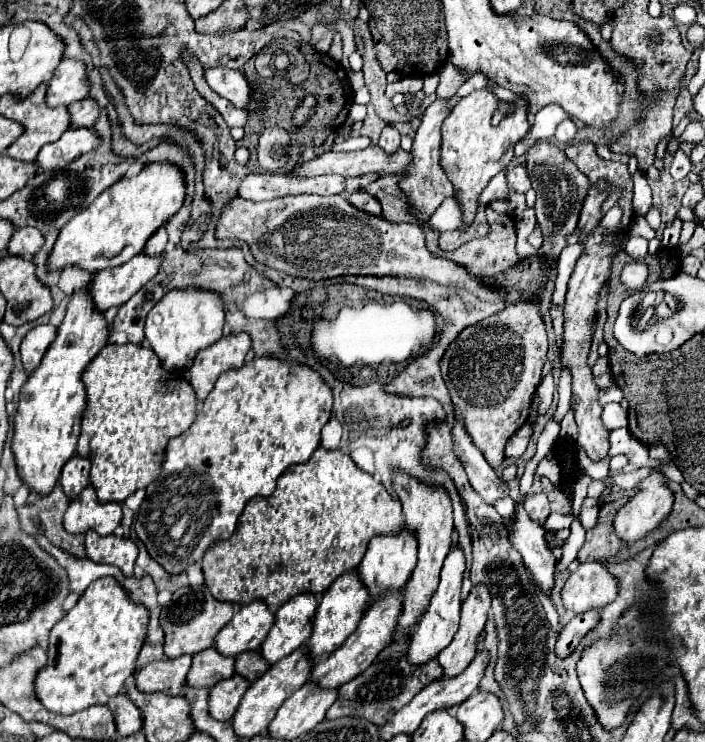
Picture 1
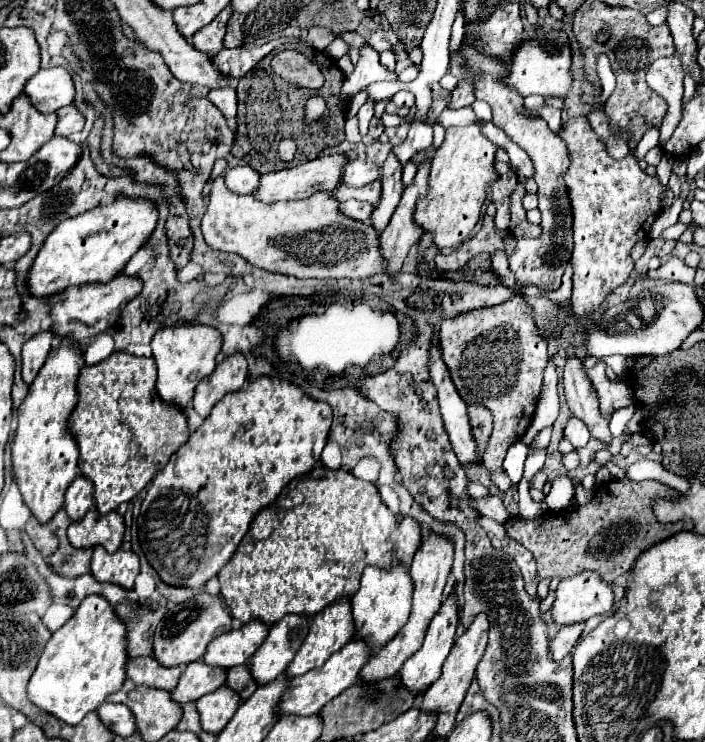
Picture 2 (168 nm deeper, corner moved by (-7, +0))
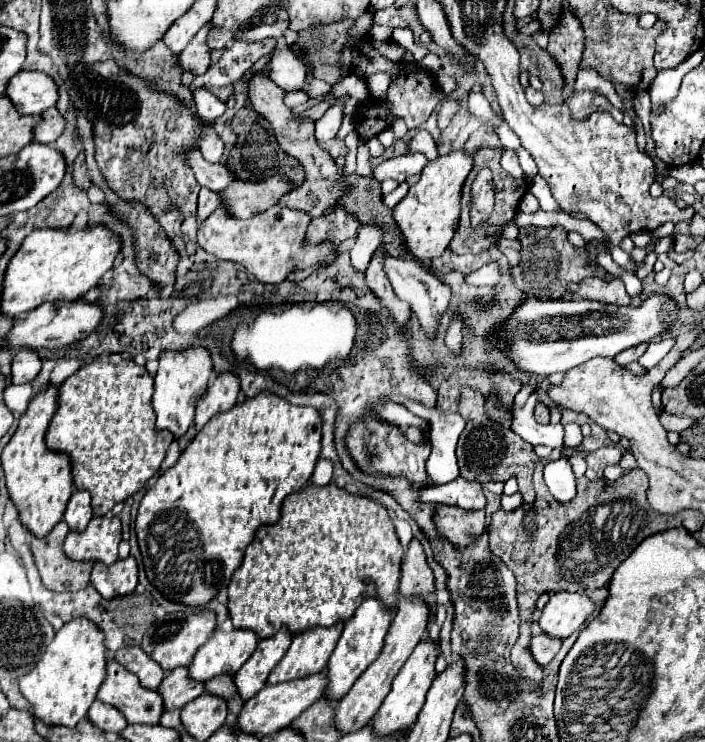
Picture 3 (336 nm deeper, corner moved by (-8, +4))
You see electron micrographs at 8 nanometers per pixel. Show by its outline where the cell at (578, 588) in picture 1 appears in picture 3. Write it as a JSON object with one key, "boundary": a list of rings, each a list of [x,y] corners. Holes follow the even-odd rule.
{"boundary":[[[557,592],[543,608],[539,626],[547,636],[565,640],[583,626],[583,622],[593,614],[593,610],[595,604],[589,600],[589,596],[573,592]]]}

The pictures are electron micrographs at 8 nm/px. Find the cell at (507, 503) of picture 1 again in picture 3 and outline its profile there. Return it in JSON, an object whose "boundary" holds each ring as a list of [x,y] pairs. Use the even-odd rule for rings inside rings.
{"boundary":[[[389,396],[391,402],[405,406],[409,412],[421,416],[429,424],[431,454],[427,458],[427,474],[433,484],[447,484],[459,476],[455,446],[465,428],[465,420],[457,412],[443,412],[409,400],[407,396]]]}

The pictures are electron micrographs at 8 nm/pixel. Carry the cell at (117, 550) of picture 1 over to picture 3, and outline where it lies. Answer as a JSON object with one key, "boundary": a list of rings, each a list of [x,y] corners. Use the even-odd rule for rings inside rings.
{"boundary":[[[129,556],[127,560],[117,560],[111,566],[95,562],[93,574],[91,574],[91,584],[105,600],[131,594],[137,586],[137,562],[135,562],[135,558]]]}

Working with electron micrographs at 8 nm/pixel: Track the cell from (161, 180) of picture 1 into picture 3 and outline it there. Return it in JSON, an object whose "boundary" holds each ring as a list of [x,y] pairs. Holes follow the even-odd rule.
{"boundary":[[[105,226],[83,228],[79,232],[51,228],[33,232],[7,264],[1,290],[1,314],[19,318],[43,302],[69,302],[81,298],[113,268],[119,248],[119,238]]]}

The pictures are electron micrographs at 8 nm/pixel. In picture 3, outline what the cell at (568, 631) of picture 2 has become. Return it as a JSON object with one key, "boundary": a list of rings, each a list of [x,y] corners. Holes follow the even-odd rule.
{"boundary":[[[545,634],[533,636],[529,640],[529,652],[539,666],[547,666],[553,660],[553,656],[559,652],[559,648],[561,648],[561,640],[553,640]]]}

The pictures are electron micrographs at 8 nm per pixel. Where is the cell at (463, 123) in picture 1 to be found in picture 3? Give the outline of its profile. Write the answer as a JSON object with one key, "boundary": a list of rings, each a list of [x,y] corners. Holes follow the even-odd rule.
{"boundary":[[[459,150],[445,156],[439,156],[439,160],[429,162],[415,186],[409,188],[407,196],[393,208],[393,222],[397,224],[403,246],[407,252],[413,254],[415,260],[423,264],[431,264],[431,260],[439,258],[447,244],[451,242],[455,230],[455,222],[459,220],[459,200],[461,200],[461,184],[465,182],[467,174],[473,168],[471,154]]]}

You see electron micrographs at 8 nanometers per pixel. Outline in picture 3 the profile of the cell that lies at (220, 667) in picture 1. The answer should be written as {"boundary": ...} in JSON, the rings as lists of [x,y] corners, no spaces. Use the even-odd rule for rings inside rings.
{"boundary":[[[175,668],[167,672],[157,692],[163,696],[163,708],[175,710],[175,708],[183,708],[187,702],[201,696],[205,688],[201,682],[195,682],[187,676],[187,668]]]}

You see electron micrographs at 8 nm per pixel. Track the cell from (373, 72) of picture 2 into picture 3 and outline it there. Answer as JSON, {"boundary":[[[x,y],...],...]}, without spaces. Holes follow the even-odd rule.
{"boundary":[[[339,98],[339,102],[335,106],[331,106],[327,110],[327,114],[315,124],[317,142],[325,142],[325,140],[331,140],[337,136],[339,126],[341,126],[341,118],[343,118],[343,100],[345,98]]]}

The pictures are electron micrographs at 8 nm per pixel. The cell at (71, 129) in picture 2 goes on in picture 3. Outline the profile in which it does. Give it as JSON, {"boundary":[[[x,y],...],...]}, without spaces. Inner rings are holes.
{"boundary":[[[55,106],[45,110],[41,116],[43,116],[43,120],[37,124],[37,128],[33,128],[33,142],[53,144],[65,128],[65,120]]]}

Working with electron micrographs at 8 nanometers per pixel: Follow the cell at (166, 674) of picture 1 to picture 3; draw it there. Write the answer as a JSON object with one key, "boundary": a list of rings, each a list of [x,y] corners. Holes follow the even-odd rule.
{"boundary":[[[121,648],[115,652],[115,660],[133,672],[147,690],[157,690],[163,680],[161,666],[157,666],[141,648]]]}

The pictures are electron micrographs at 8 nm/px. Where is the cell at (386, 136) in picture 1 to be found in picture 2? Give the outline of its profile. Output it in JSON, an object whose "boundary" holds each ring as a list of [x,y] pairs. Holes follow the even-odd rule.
{"boundary":[[[390,152],[382,166],[382,198],[376,210],[372,212],[372,226],[378,232],[382,232],[390,222],[390,216],[400,202],[402,188],[402,164],[400,160],[396,160],[396,154]]]}

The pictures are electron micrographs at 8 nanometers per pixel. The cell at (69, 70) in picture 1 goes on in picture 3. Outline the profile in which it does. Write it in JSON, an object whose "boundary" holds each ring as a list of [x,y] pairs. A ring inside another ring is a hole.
{"boundary":[[[17,72],[9,80],[5,96],[21,114],[41,114],[43,110],[55,106],[59,94],[55,82],[41,72]]]}

